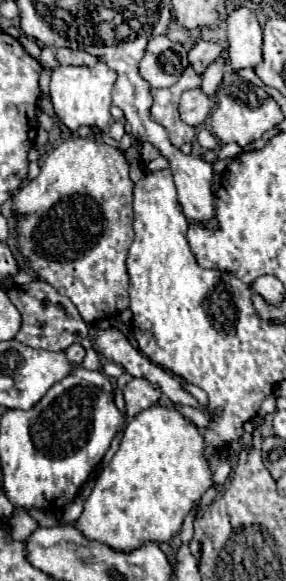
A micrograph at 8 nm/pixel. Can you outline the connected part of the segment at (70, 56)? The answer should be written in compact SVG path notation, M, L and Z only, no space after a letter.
M58 49L56 59L60 65L86 65L92 67L96 59L84 51L72 51L72 49Z

